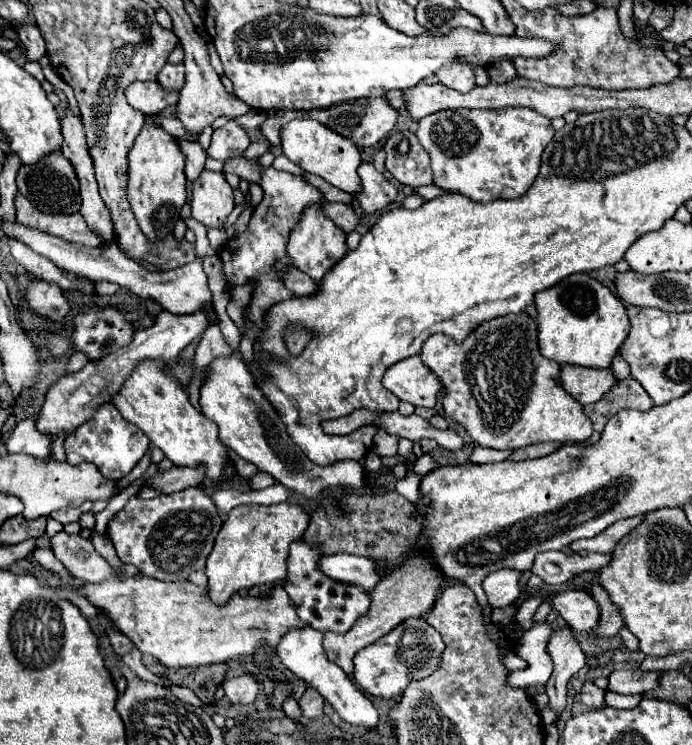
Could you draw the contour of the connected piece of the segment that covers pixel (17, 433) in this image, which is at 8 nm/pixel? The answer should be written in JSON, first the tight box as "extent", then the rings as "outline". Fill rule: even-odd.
{"extent":[4,419,50,457],"outline":[[[34,419],[20,421],[4,441],[4,447],[8,453],[28,453],[32,457],[48,457],[50,453],[50,441],[36,429]]]}

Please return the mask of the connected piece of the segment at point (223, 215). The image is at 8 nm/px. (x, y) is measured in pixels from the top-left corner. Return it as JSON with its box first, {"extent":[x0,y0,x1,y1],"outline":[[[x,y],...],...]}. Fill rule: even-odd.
{"extent":[192,171,234,229],"outline":[[[202,171],[192,187],[192,217],[204,227],[224,229],[228,215],[234,209],[232,187],[226,183],[224,173]]]}

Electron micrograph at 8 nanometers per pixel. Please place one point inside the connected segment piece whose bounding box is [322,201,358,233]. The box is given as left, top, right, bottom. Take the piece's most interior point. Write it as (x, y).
(342, 214)

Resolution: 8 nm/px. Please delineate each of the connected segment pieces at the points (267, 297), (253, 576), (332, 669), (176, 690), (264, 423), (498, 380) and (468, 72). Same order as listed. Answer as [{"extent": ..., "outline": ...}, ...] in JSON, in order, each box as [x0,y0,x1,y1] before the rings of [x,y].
[{"extent":[220,157,324,329],"outline":[[[244,157],[230,159],[230,161],[224,163],[224,173],[236,173],[238,177],[248,179],[248,183],[260,183],[262,189],[264,189],[262,205],[260,205],[260,209],[254,209],[246,231],[240,233],[238,237],[230,239],[220,251],[222,271],[226,275],[228,287],[238,287],[238,285],[244,285],[248,281],[256,281],[252,301],[250,301],[250,309],[248,309],[248,317],[252,319],[252,323],[256,327],[262,329],[264,327],[264,311],[268,307],[272,307],[274,303],[292,297],[292,293],[282,285],[278,275],[272,271],[272,265],[274,265],[276,259],[290,265],[288,255],[286,255],[288,235],[290,235],[292,227],[300,221],[304,209],[308,205],[324,201],[324,195],[322,195],[320,189],[310,185],[300,175],[292,175],[292,173],[286,173],[286,171],[276,171],[274,167],[260,169],[258,159],[256,161],[248,161]]]},{"extent":[206,503,310,605],"outline":[[[278,503],[278,505],[240,505],[228,513],[216,541],[214,549],[206,559],[208,573],[208,597],[216,605],[226,605],[230,597],[242,589],[254,585],[276,583],[286,577],[286,557],[288,545],[302,539],[310,517],[298,505]]]},{"extent":[278,627,378,729],"outline":[[[300,627],[300,629],[292,629],[288,631],[280,643],[278,643],[278,657],[280,661],[302,681],[306,681],[312,689],[316,689],[334,709],[336,713],[352,723],[352,725],[362,725],[362,727],[370,727],[374,729],[378,725],[378,711],[374,709],[374,705],[368,701],[368,697],[350,681],[350,677],[328,659],[328,655],[324,653],[322,647],[322,633],[310,629],[310,627]]]},{"extent":[164,685,204,707],"outline":[[[164,685],[164,689],[168,689],[172,695],[176,695],[176,697],[178,697],[180,701],[184,701],[184,703],[190,703],[190,705],[194,705],[194,707],[204,707],[204,703],[202,703],[190,689],[182,689],[182,687],[178,687],[178,685]]]},{"extent":[200,355,384,503],"outline":[[[236,355],[220,357],[210,363],[210,373],[200,387],[200,409],[220,429],[220,439],[226,447],[236,451],[242,459],[254,463],[260,471],[268,473],[276,483],[300,493],[312,503],[330,499],[330,487],[338,487],[340,493],[354,493],[358,497],[384,495],[384,487],[368,481],[368,471],[358,461],[336,461],[336,465],[320,467],[310,461],[288,437],[278,413],[268,405],[262,393],[254,385],[254,377],[244,361]]]},{"extent":[420,313,592,451],"outline":[[[526,313],[492,319],[462,343],[432,335],[420,357],[446,389],[444,413],[462,423],[476,445],[514,451],[546,441],[584,443],[592,435],[592,423],[582,413],[582,405],[558,383],[560,365],[540,355],[536,321]]]},{"extent":[436,61,476,93],"outline":[[[452,61],[452,65],[444,65],[436,75],[440,83],[460,93],[468,93],[476,85],[476,75],[472,65],[460,65],[460,61]]]}]

